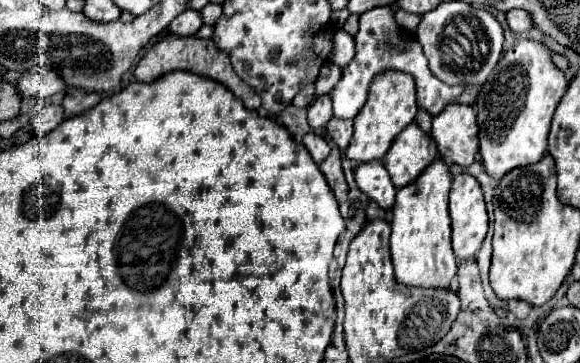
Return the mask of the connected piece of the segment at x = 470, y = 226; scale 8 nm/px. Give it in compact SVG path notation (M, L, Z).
M455 174L453 176L453 184L451 184L451 194L449 194L449 214L451 214L451 240L453 240L453 252L457 256L457 260L467 260L473 258L479 248L481 242L485 240L487 234L487 208L485 208L485 200L483 200L483 188L477 182L475 176L471 174Z

